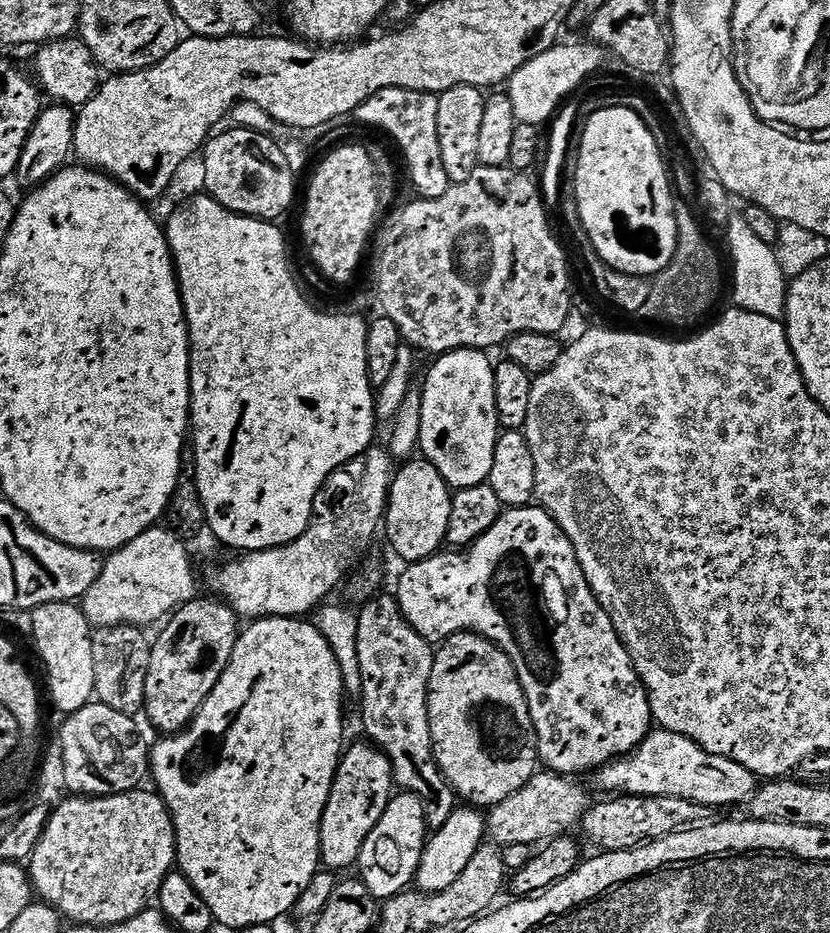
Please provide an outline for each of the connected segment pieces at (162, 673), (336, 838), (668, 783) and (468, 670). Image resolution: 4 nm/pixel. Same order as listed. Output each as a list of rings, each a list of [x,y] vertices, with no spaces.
[[[200,599],[189,600],[167,617],[165,628],[157,634],[148,652],[148,665],[144,668],[144,716],[160,734],[175,734],[188,726],[234,650],[238,635],[236,613],[219,599]]]
[[[368,742],[363,743],[354,745],[349,752],[347,749],[341,755],[344,772],[339,772],[340,780],[333,776],[330,781],[335,784],[336,792],[328,789],[327,797],[332,799],[332,808],[327,808],[328,820],[319,820],[322,862],[330,870],[342,868],[348,860],[355,861],[359,857],[364,841],[376,825],[372,816],[382,818],[392,796],[394,783],[391,762],[380,748]]]
[[[663,730],[649,731],[640,744],[627,755],[612,760],[602,773],[606,779],[612,780],[611,787],[620,794],[655,796],[669,801],[689,800],[692,804],[705,804],[708,808],[742,804],[758,787],[757,776],[746,770],[746,766],[738,766],[738,762],[721,756],[706,754],[685,736]]]
[[[456,634],[443,646],[435,649],[426,679],[426,718],[428,736],[435,767],[452,783],[461,801],[480,810],[489,810],[510,798],[526,781],[524,764],[520,761],[520,728],[516,716],[508,705],[508,692],[504,680],[492,665],[489,645],[475,634]]]

